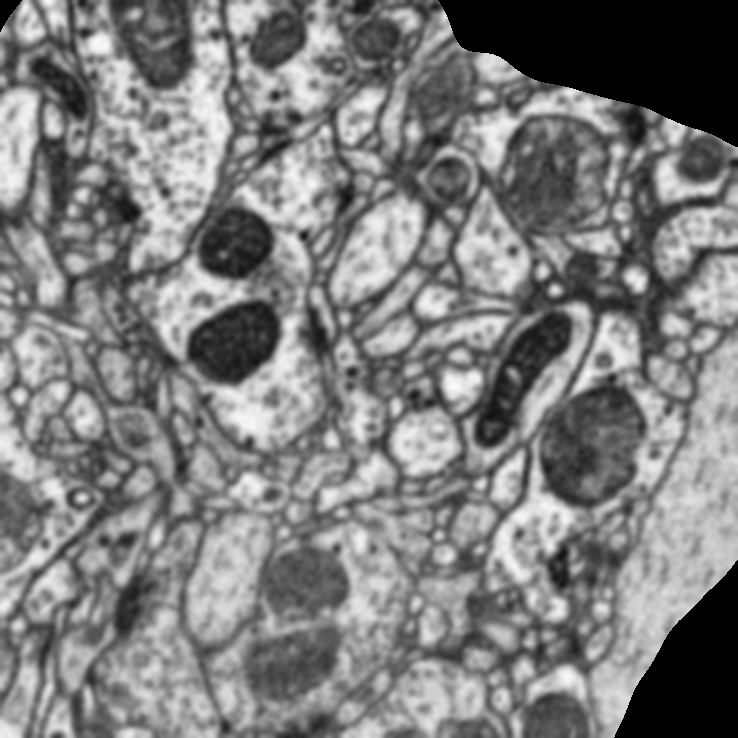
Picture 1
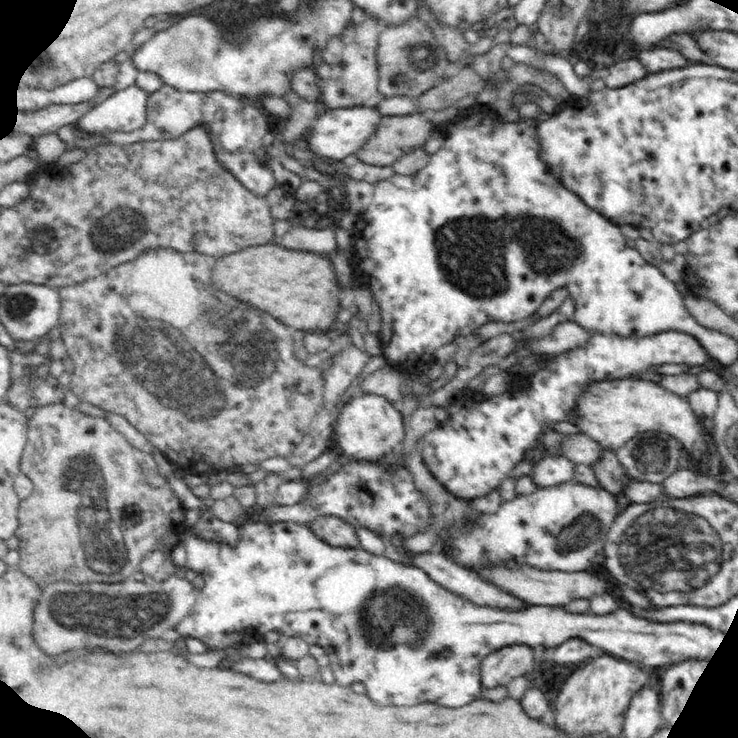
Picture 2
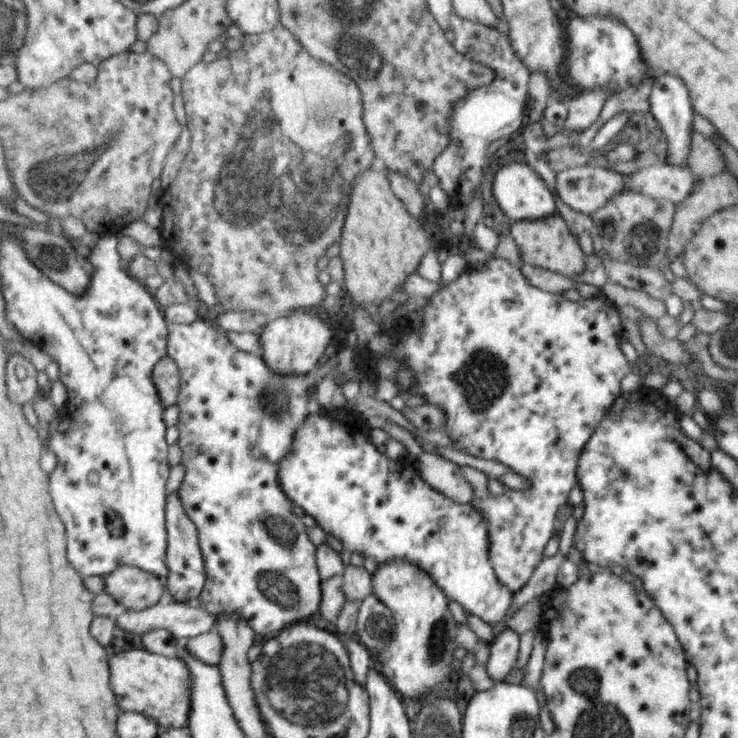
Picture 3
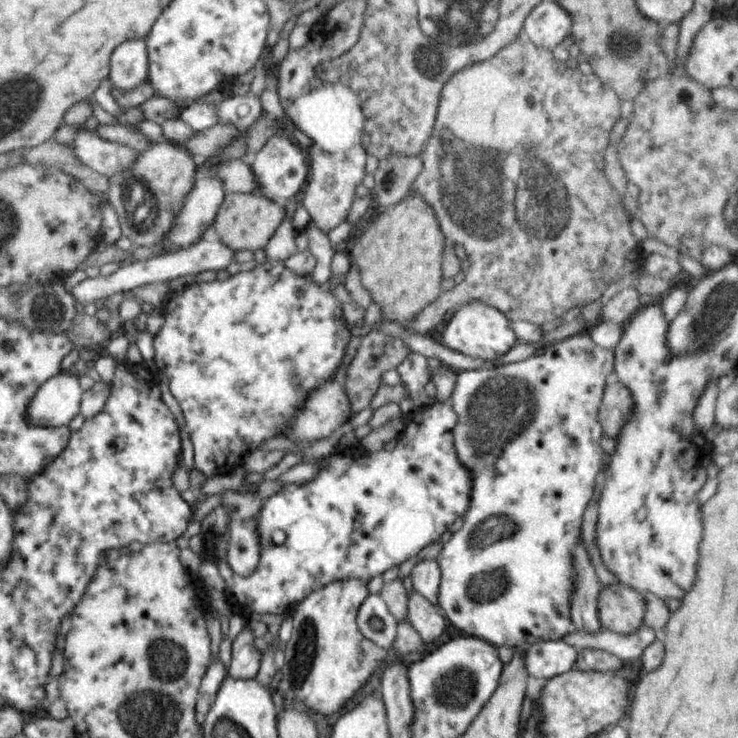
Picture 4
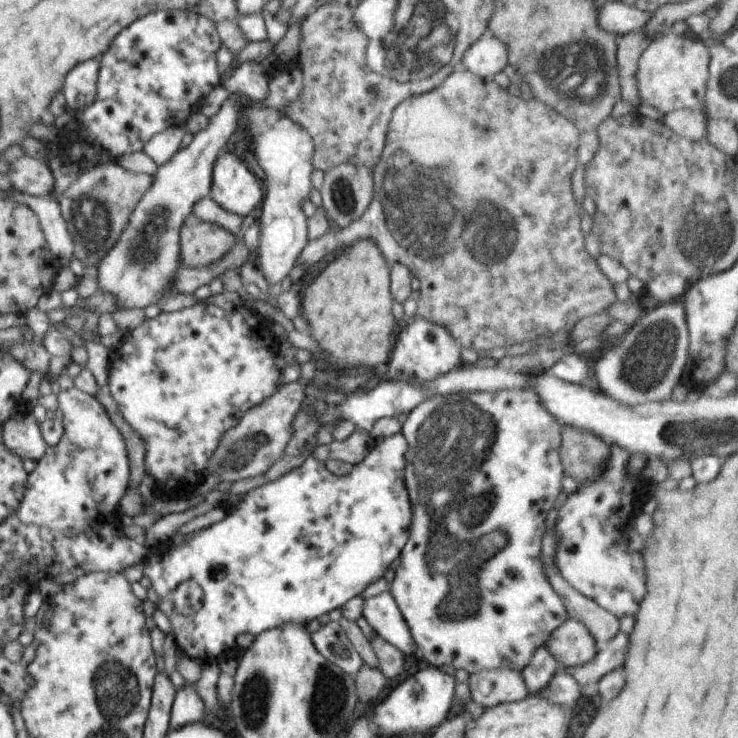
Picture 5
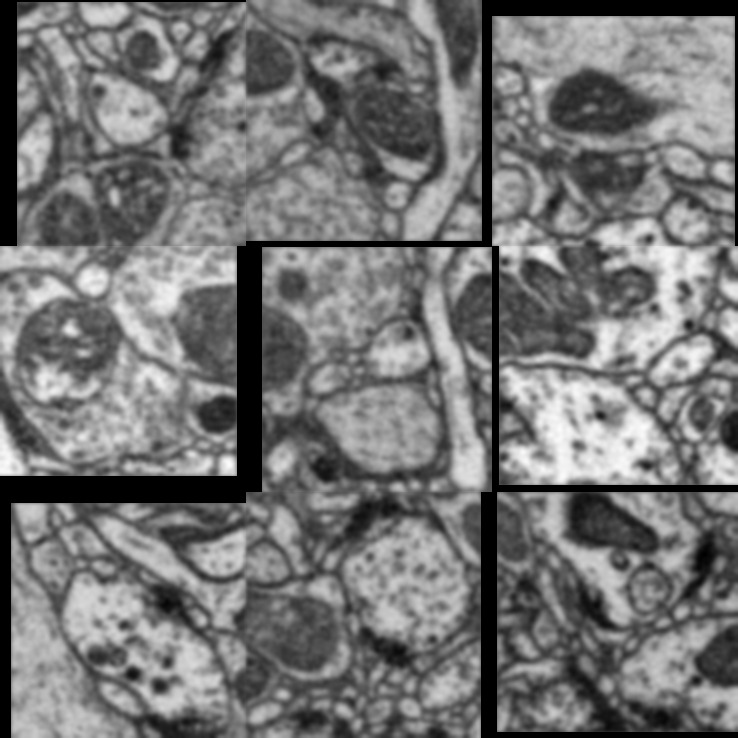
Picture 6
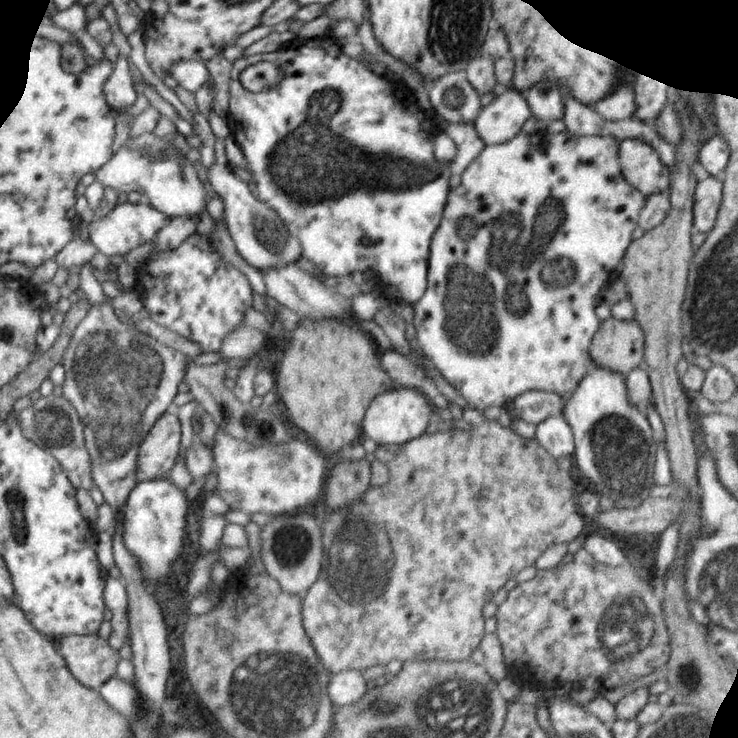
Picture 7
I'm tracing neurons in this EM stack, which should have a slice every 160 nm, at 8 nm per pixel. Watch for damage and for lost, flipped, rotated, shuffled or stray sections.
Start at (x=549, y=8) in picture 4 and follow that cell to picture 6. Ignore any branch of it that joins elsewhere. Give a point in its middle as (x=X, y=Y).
(x=94, y=281)

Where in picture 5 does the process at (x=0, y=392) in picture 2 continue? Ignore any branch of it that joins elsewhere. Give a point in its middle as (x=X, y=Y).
(x=616, y=18)

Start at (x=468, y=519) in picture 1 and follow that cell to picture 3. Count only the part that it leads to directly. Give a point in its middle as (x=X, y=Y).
(x=168, y=377)

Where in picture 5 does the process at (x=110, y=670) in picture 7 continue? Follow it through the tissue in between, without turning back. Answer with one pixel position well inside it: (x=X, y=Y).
(x=218, y=5)

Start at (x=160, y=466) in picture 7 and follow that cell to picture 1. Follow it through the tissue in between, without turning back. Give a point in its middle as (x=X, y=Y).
(x=115, y=367)

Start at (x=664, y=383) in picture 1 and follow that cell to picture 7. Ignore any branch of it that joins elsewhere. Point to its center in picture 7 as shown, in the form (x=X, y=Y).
(x=641, y=168)

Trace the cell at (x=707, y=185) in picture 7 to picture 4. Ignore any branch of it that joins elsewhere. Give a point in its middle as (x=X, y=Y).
(x=627, y=647)

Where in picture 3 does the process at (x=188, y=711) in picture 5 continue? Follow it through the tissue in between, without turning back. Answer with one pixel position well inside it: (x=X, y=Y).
(x=504, y=650)

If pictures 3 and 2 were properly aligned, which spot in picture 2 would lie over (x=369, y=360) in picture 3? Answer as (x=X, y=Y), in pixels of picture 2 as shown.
(x=409, y=348)

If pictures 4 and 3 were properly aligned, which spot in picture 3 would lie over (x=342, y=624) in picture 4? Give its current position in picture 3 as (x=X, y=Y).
(x=416, y=631)

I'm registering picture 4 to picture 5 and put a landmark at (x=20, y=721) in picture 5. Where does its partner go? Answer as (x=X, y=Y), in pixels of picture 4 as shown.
(x=61, y=690)

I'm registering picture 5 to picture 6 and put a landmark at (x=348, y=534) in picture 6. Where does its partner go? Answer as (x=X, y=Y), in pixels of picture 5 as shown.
(x=235, y=317)

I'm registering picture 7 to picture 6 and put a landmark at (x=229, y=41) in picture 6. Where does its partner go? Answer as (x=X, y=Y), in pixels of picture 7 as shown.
(x=636, y=682)

